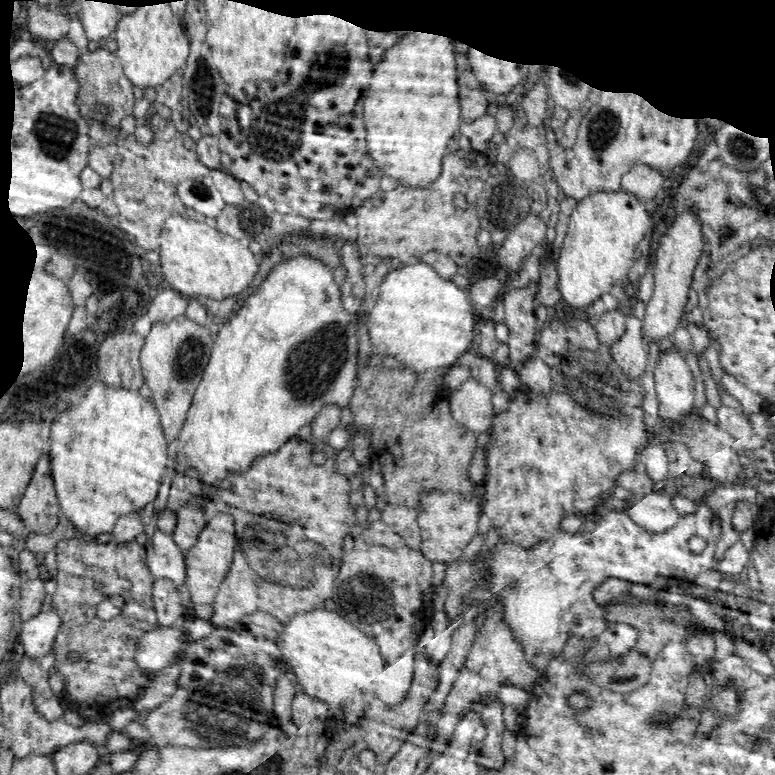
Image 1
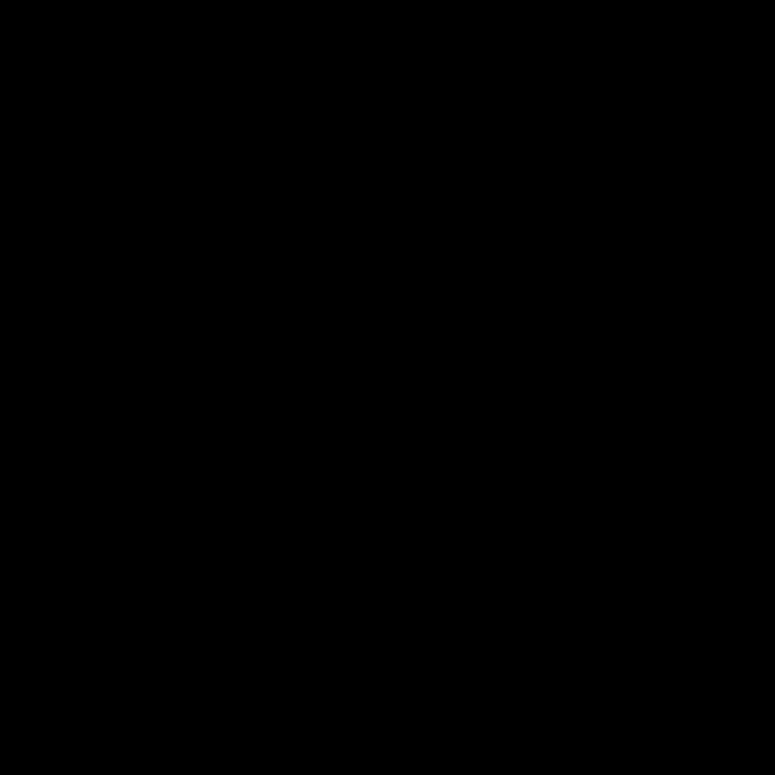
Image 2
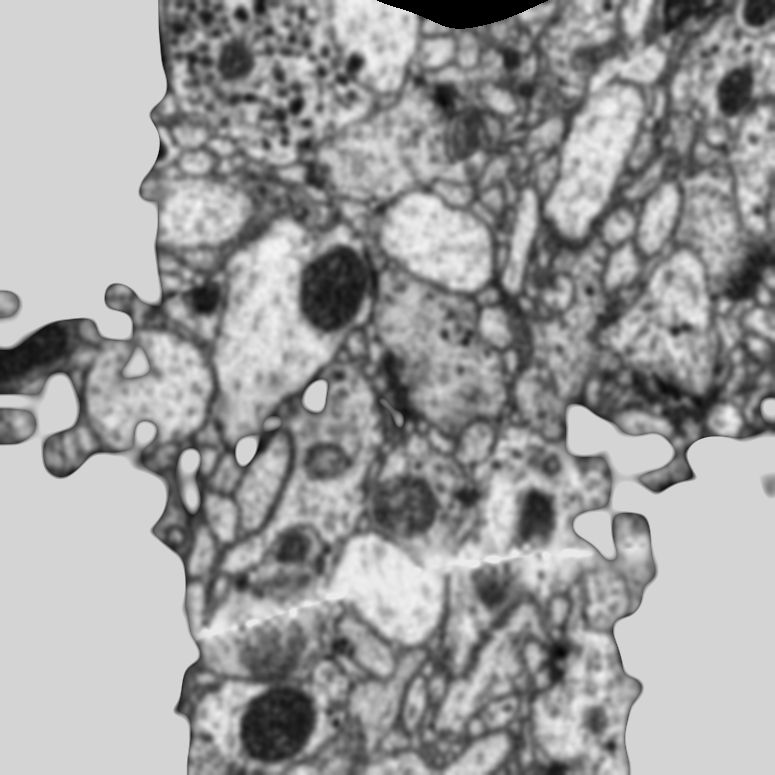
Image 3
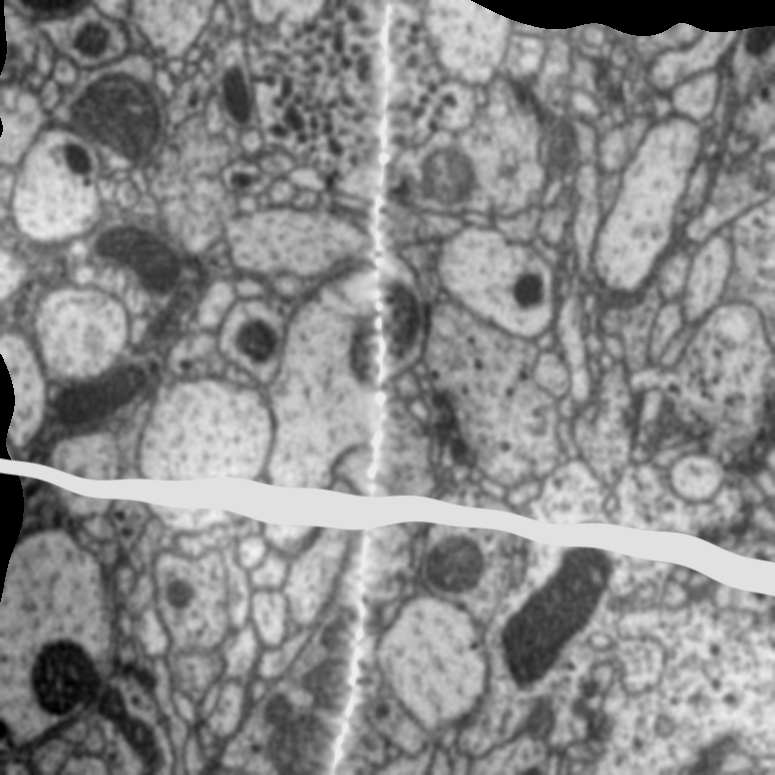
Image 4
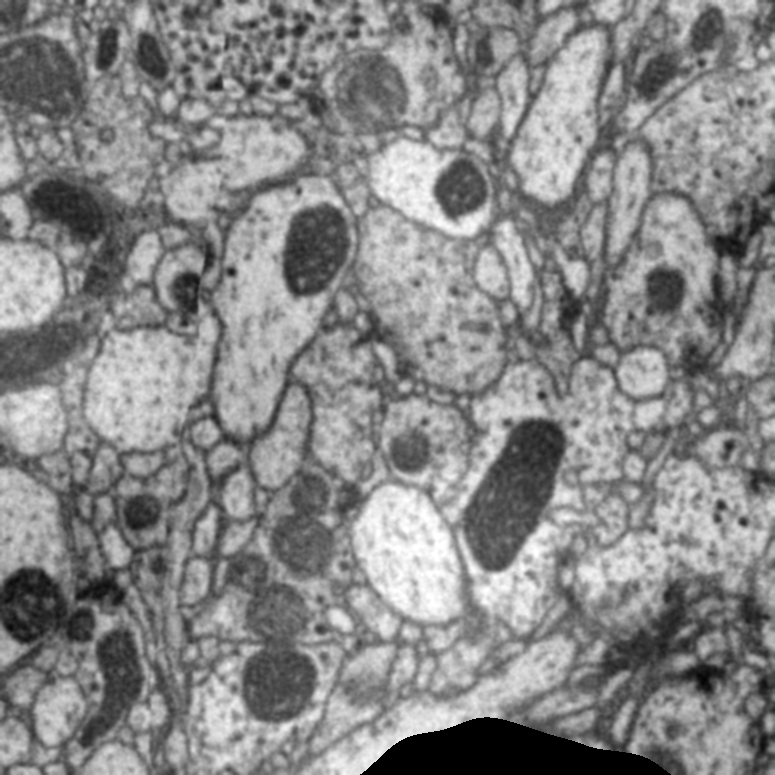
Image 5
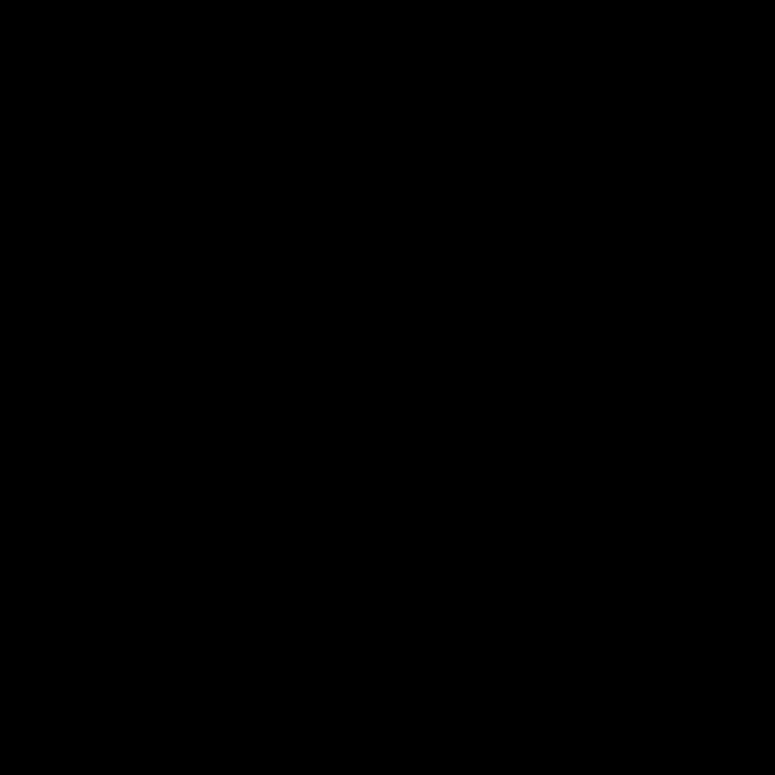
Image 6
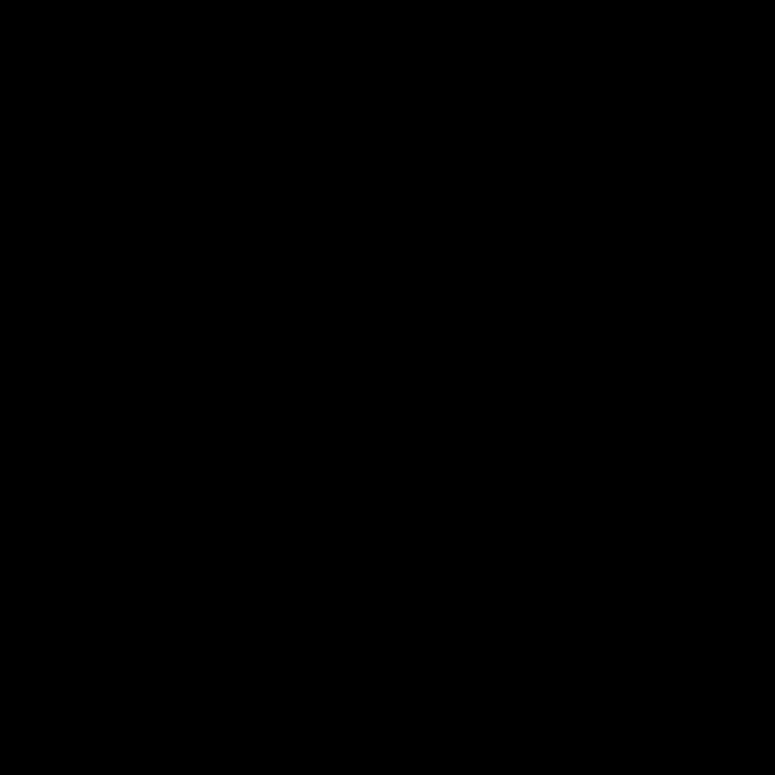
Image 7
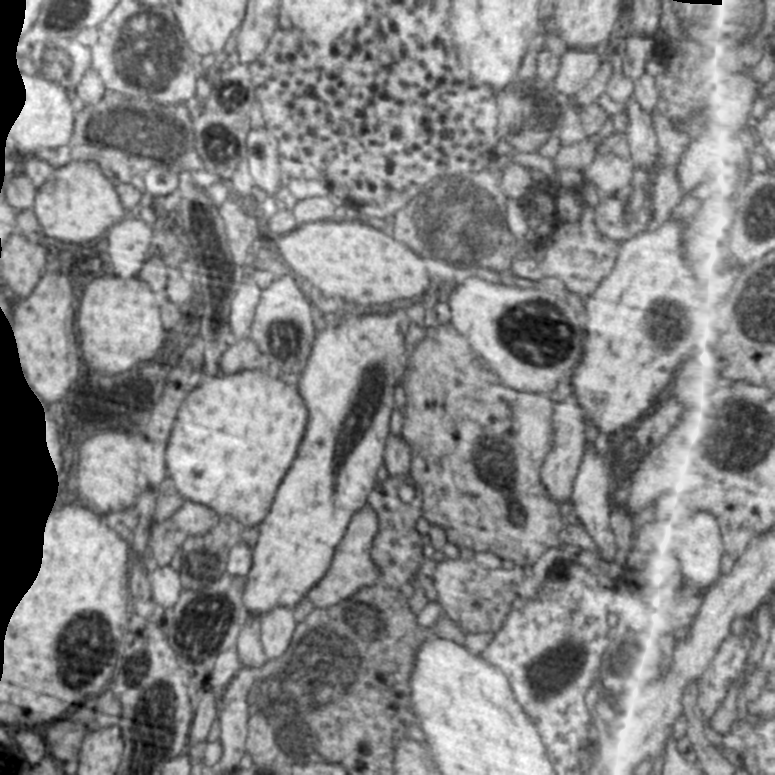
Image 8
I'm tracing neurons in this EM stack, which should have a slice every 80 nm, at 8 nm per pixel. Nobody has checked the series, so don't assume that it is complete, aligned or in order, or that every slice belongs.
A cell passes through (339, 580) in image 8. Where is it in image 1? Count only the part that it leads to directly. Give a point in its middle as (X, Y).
(206, 565)

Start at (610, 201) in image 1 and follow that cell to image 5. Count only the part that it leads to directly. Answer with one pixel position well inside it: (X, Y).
(554, 143)

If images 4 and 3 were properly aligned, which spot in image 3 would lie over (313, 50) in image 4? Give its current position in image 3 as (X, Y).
(225, 19)

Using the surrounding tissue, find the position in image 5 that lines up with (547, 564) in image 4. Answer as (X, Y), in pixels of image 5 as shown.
(504, 442)

